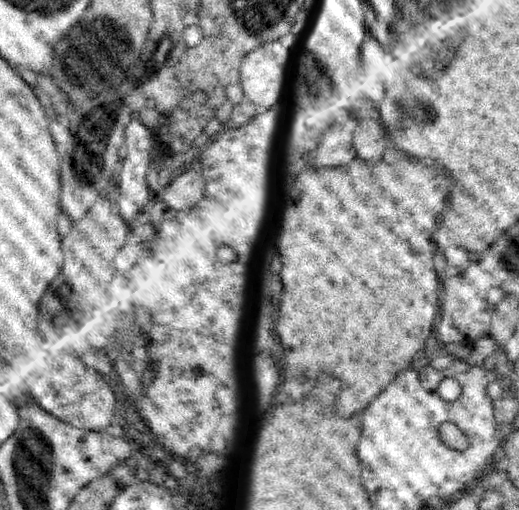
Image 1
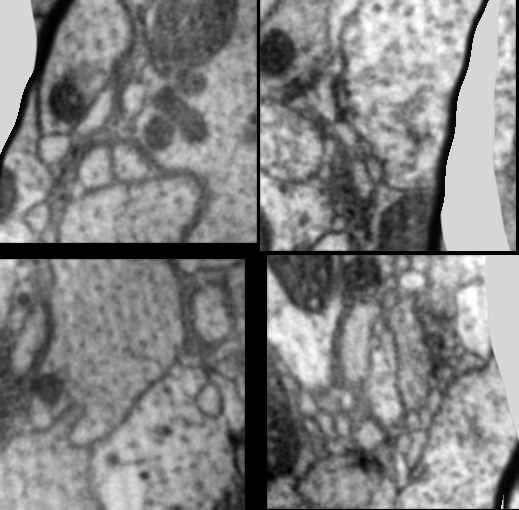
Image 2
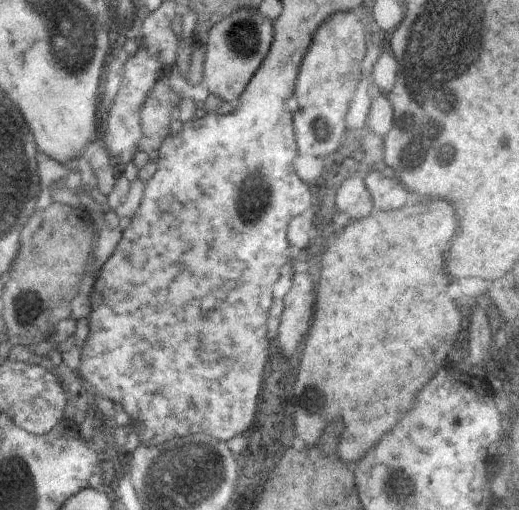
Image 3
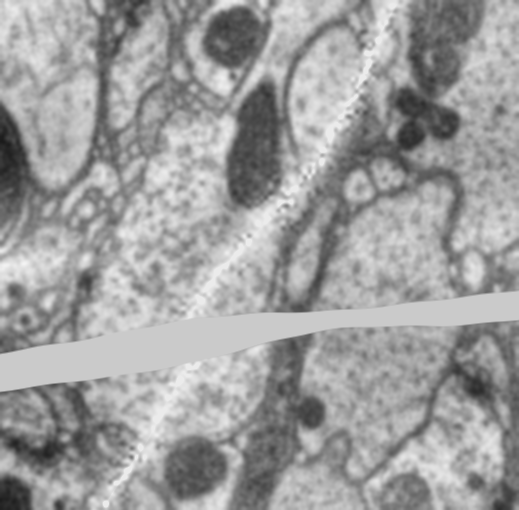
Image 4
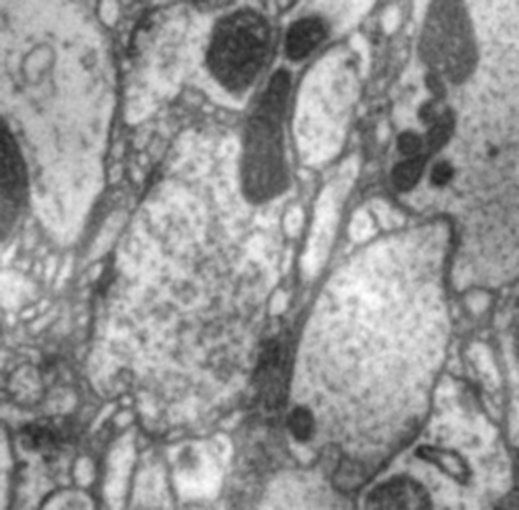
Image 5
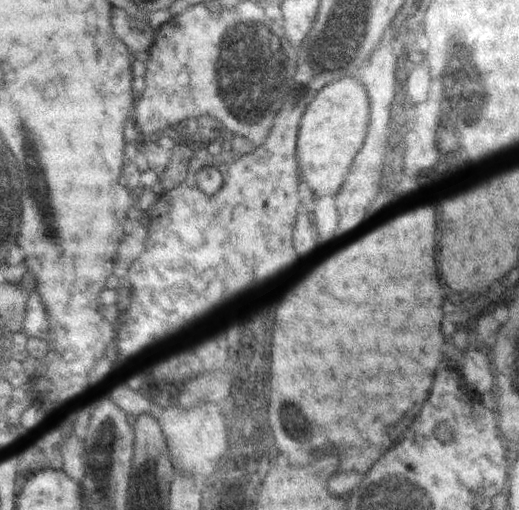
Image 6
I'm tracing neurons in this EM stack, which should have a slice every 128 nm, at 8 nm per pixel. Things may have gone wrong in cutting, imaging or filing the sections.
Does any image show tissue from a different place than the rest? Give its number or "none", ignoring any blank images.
none

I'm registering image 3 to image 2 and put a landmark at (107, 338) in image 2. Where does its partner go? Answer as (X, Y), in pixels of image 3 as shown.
(373, 341)

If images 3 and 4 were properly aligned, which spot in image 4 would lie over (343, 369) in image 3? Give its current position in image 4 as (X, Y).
(350, 369)

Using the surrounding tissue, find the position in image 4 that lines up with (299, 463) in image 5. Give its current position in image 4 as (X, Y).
(306, 466)

